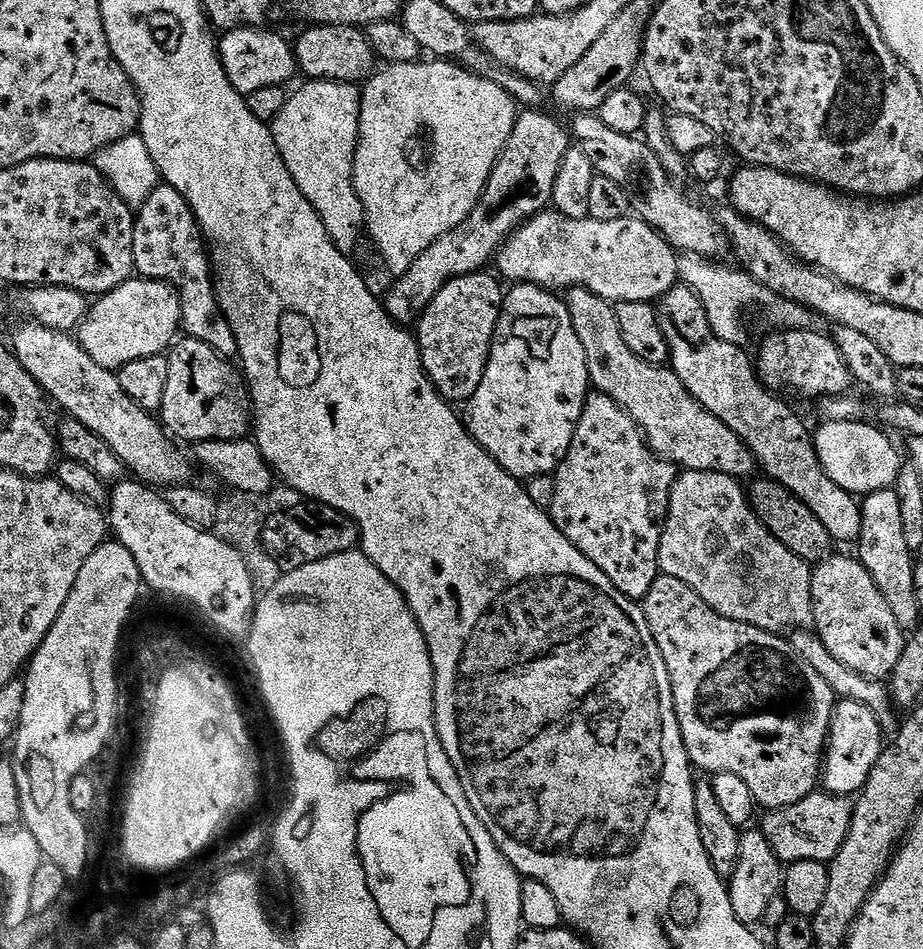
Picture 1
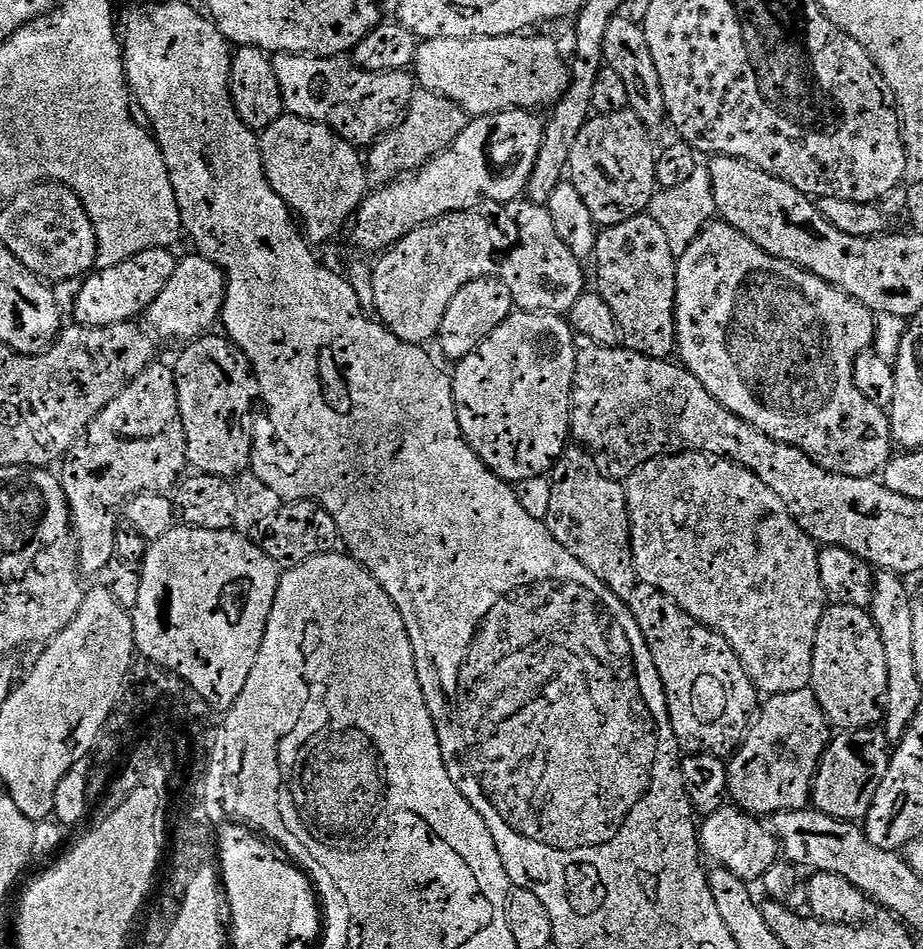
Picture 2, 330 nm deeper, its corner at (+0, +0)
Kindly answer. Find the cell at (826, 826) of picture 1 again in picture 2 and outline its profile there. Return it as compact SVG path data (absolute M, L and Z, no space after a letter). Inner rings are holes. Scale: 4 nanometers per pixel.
M725 806L703 817L698 828L703 855L713 860L717 869L733 872L749 882L759 881L766 870L778 859L778 841L759 819L740 811L735 806Z

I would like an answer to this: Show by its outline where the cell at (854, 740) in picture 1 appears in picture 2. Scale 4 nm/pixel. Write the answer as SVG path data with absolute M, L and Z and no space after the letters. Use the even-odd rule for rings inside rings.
M810 687L783 692L781 696L768 696L765 701L760 717L757 720L755 717L740 747L727 761L728 795L740 811L757 818L771 818L777 812L803 812L812 799L812 779L816 777L816 768L830 743L828 717Z

